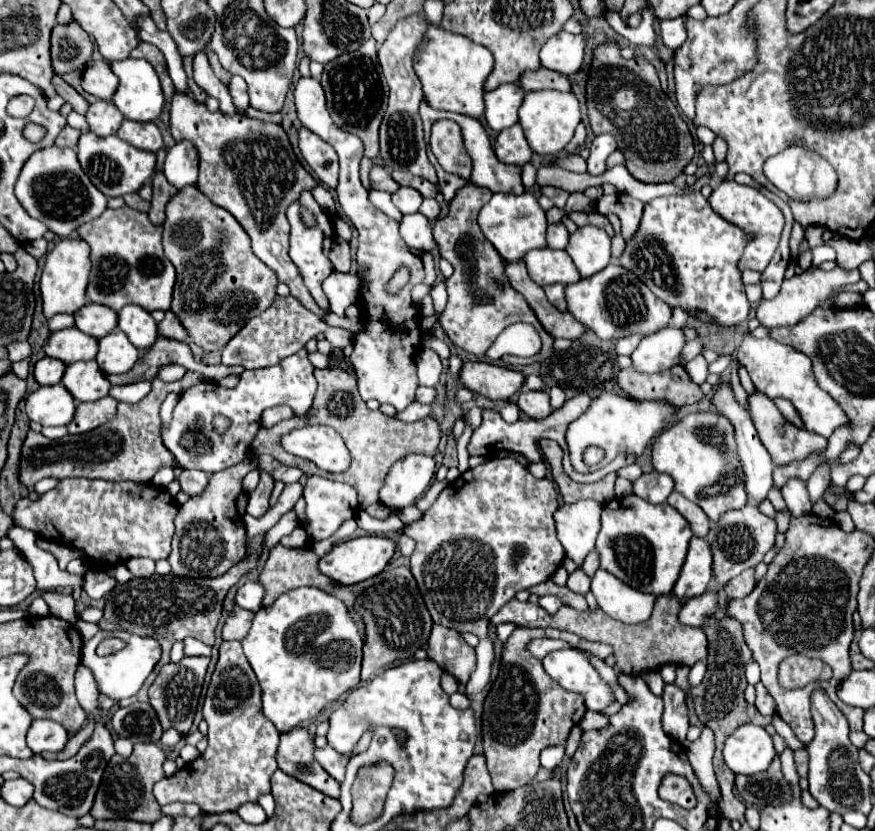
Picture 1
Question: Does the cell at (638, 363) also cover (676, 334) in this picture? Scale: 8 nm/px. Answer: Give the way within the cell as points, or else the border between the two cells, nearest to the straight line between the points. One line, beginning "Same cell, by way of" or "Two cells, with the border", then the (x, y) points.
Same cell, by way of (640, 358)

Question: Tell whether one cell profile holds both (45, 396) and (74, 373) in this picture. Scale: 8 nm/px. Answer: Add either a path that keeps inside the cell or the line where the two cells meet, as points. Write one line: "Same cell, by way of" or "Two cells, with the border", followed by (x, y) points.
Two cells, with the border (61, 383), (71, 393), (71, 396), (75, 398), (76, 403)

